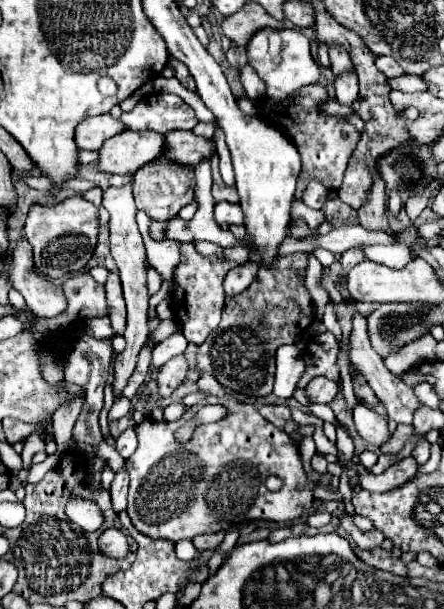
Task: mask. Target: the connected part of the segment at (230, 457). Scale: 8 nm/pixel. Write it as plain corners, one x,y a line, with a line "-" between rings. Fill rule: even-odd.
234,397
228,399
228,409
232,415
218,423
196,425
190,441
178,443
176,431
182,423
156,423
144,421
136,427
138,433
138,449
128,459
128,473
130,473
130,493
128,493
128,515
132,525
152,537
152,539
194,539
196,535
228,531
236,523
244,521
276,521
276,523
290,523
304,513
310,511
314,501
314,487
316,483
308,479
302,467
302,455
294,439
266,421
254,405
240,403
-
274,475
284,481
280,491
268,491
264,481

